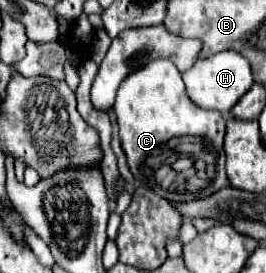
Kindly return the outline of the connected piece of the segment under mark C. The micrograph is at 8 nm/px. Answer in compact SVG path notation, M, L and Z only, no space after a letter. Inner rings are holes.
M155 59L147 67L131 73L121 83L113 109L119 123L121 147L137 185L147 187L173 203L205 199L227 185L223 151L225 119L219 111L201 109L187 97L181 73L169 59ZM185 135L203 141L203 157L197 159L187 155L187 149L181 149L181 143L173 141L175 137ZM213 161L215 165L201 165Z

